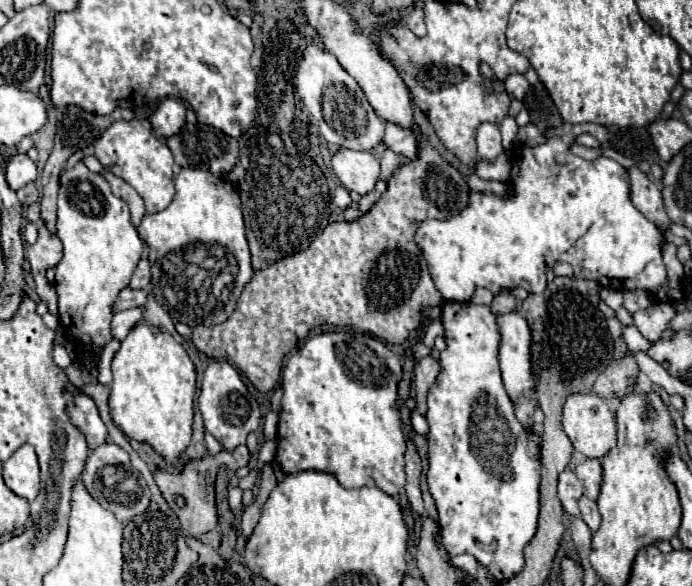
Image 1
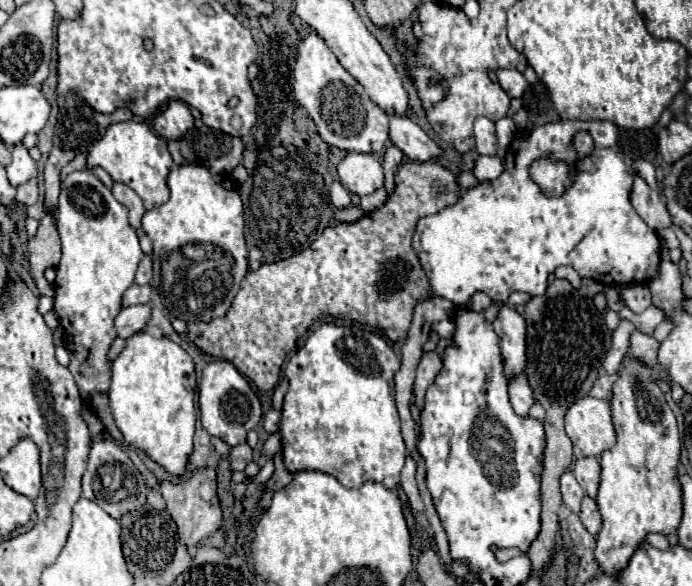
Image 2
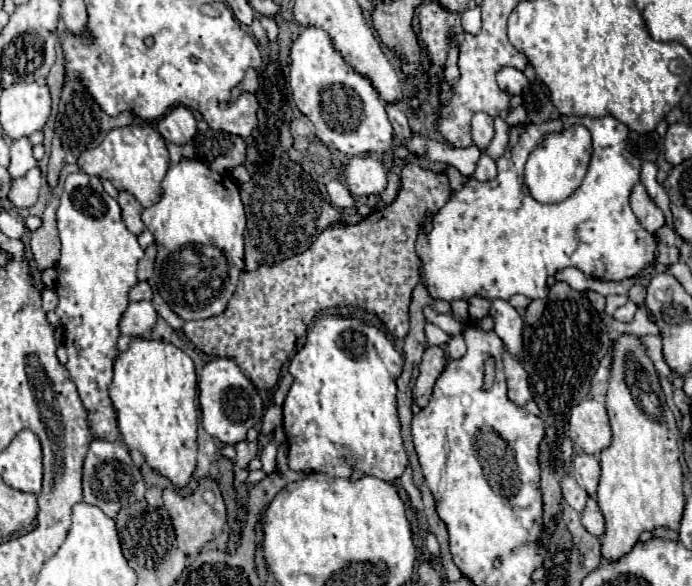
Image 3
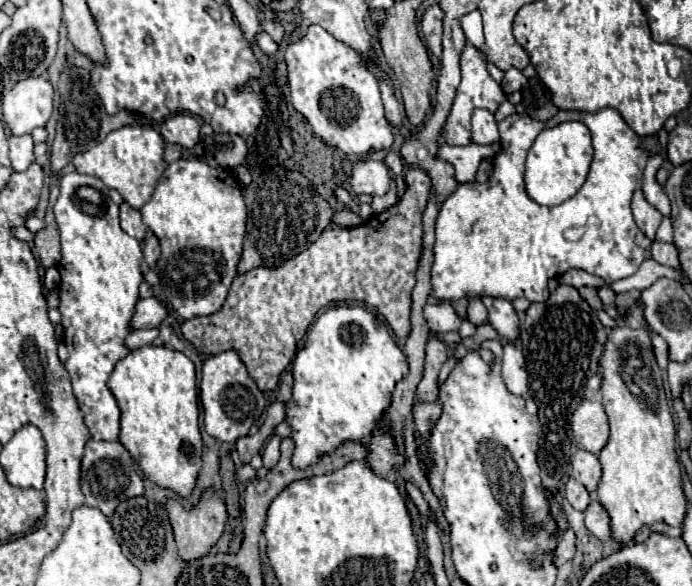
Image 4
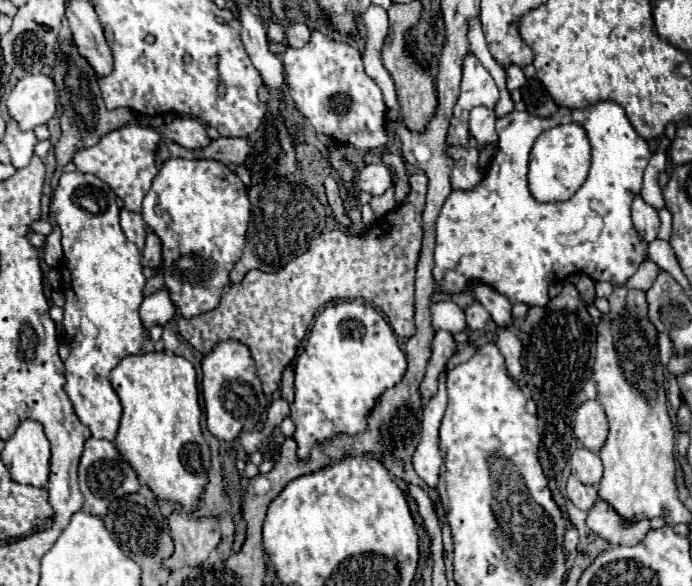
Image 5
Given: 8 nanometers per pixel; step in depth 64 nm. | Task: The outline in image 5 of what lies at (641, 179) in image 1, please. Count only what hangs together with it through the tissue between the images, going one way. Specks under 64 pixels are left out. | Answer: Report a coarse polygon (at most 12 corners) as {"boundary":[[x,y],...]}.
{"boundary":[[640,196],[632,202],[632,222],[646,242],[656,240],[658,210]]}

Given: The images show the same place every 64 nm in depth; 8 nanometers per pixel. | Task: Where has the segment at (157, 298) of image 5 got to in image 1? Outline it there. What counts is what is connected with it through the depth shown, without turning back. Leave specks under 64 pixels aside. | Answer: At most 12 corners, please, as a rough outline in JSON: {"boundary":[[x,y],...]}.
{"boundary":[[130,308],[112,316],[112,336],[124,336],[140,322],[142,308]]}

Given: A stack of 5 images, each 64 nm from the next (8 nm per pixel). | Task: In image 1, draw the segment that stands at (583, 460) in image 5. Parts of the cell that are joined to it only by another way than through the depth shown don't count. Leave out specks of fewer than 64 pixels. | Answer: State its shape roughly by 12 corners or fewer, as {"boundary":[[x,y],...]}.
{"boundary":[[586,460],[576,466],[576,476],[590,500],[602,486],[602,462]]}

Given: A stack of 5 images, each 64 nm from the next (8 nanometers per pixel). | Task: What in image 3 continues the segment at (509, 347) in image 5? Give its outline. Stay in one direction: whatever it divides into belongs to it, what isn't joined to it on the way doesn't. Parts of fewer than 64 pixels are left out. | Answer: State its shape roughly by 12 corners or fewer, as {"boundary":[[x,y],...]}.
{"boundary":[[504,354],[508,398],[524,406],[532,394],[520,358]]}

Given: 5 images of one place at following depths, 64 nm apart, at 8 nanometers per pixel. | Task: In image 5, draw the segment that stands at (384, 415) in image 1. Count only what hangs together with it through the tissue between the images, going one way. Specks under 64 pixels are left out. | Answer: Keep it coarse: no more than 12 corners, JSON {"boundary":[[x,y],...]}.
{"boundary":[[366,302],[326,306],[294,362],[296,458],[366,430],[406,356]]}

